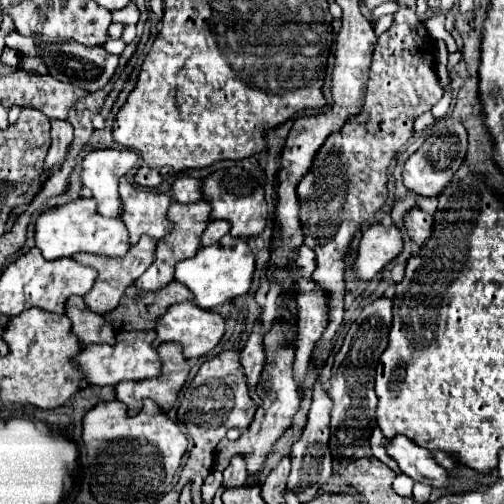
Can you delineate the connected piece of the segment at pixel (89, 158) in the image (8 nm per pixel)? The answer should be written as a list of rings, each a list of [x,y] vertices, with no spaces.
[[[95,149],[83,157],[81,163],[81,183],[97,199],[97,209],[105,217],[119,215],[119,179],[137,163],[133,151],[115,149]]]

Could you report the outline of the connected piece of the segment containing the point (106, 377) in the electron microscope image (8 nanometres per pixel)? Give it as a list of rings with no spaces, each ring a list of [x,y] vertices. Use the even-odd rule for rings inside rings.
[[[131,331],[127,333],[125,341],[121,337],[115,339],[113,345],[87,345],[83,351],[75,357],[77,369],[83,371],[85,381],[89,385],[117,385],[119,381],[141,381],[149,379],[161,373],[161,361],[157,357],[157,351],[151,347],[155,339],[155,331]]]

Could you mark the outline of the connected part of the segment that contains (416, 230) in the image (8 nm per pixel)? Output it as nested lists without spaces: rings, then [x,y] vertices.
[[[411,207],[407,213],[405,213],[405,231],[409,233],[409,237],[421,245],[429,239],[431,235],[431,223],[433,223],[433,217],[427,215],[425,211],[421,211],[419,207]]]

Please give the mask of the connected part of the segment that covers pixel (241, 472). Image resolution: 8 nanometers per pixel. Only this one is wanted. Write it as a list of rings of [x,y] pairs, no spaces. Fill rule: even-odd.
[[[237,455],[231,459],[229,467],[223,471],[223,485],[225,487],[237,487],[247,483],[247,463],[243,461],[243,455]]]

